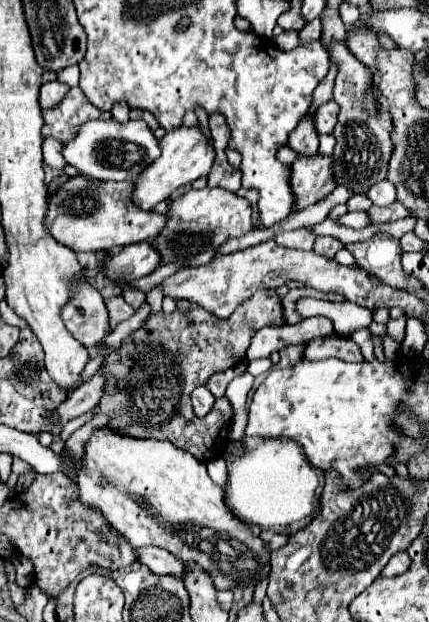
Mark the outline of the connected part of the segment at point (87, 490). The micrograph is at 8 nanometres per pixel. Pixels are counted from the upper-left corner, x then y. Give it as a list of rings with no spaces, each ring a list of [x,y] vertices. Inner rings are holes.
[[[109,428],[95,430],[85,444],[83,468],[79,470],[79,490],[81,502],[97,506],[107,522],[135,548],[159,546],[175,554],[185,564],[195,562],[201,570],[207,570],[207,574],[213,576],[213,586],[217,590],[233,590],[237,586],[255,588],[271,574],[271,550],[249,530],[249,524],[231,514],[225,504],[225,490],[209,478],[205,462],[199,462],[189,452],[171,446],[171,442],[137,440],[115,434]]]

